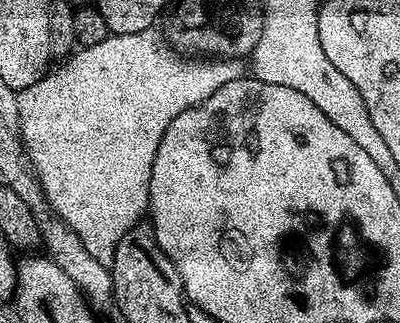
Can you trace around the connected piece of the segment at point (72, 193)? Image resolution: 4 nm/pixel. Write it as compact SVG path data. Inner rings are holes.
M157 30L141 31L140 33L124 33L123 35L108 36L100 45L92 45L75 50L73 54L65 60L63 67L55 66L44 78L36 81L36 85L28 85L28 89L17 92L18 112L20 113L20 125L22 131L22 145L26 148L26 153L38 173L38 180L42 183L42 191L46 194L46 201L51 205L63 203L66 206L65 218L69 220L75 231L81 235L84 241L84 249L96 257L96 261L107 265L113 263L116 245L120 245L120 237L128 233L143 222L144 216L150 209L150 182L152 181L152 161L156 161L156 149L160 147L160 137L172 125L180 113L192 109L198 103L204 102L220 85L228 85L228 81L236 81L243 78L244 65L242 59L220 59L217 57L183 57L165 38L157 35Z

